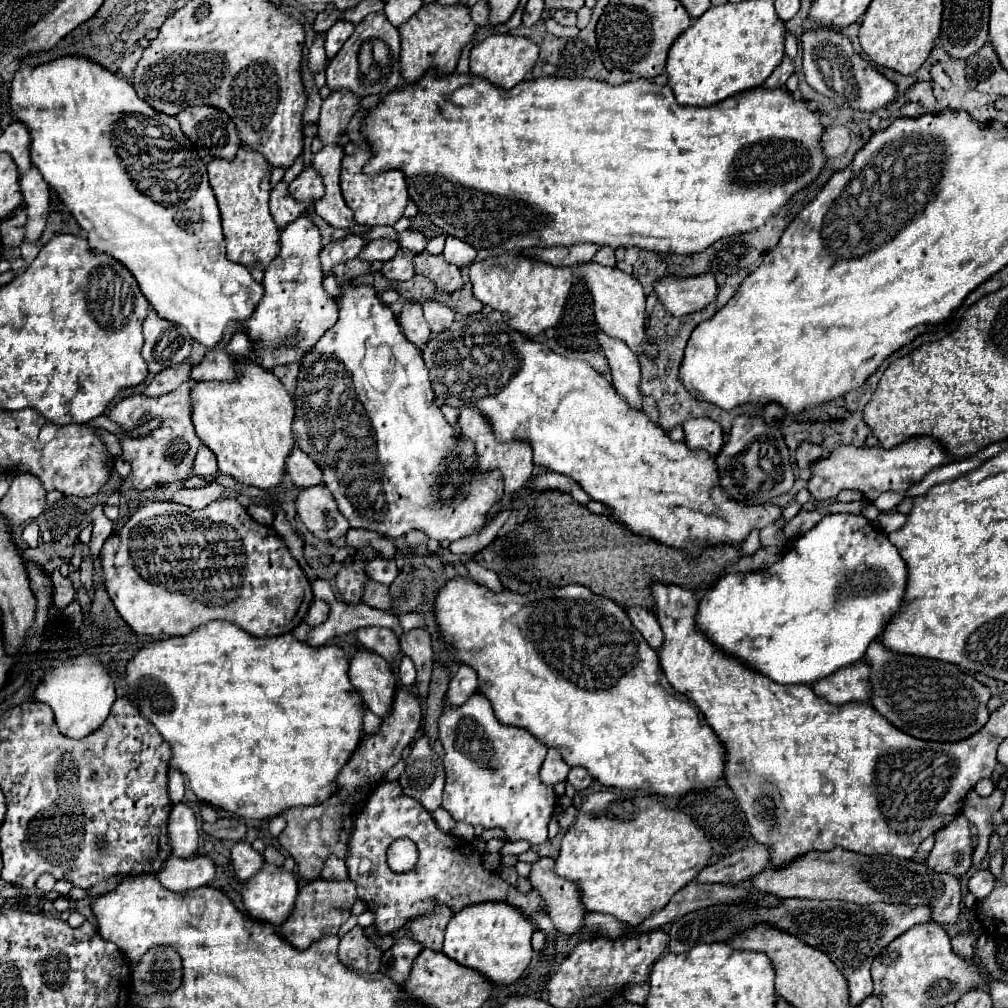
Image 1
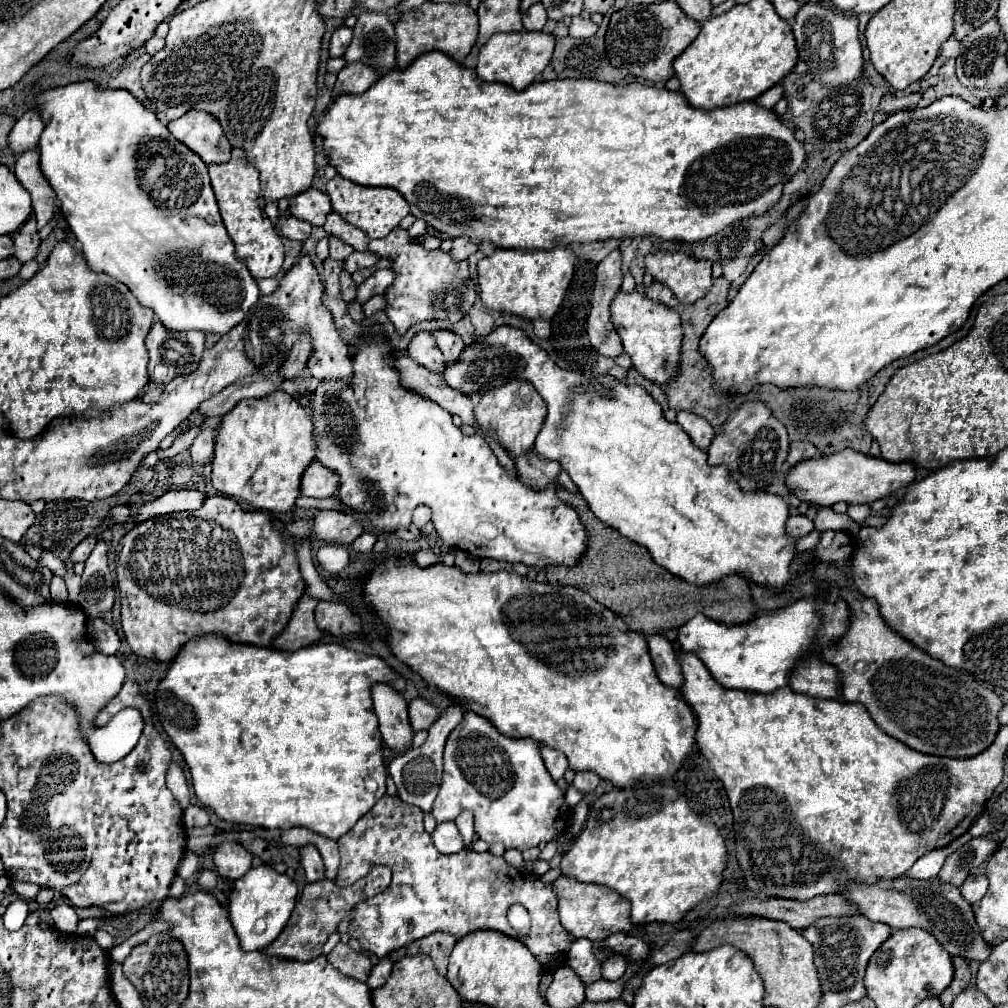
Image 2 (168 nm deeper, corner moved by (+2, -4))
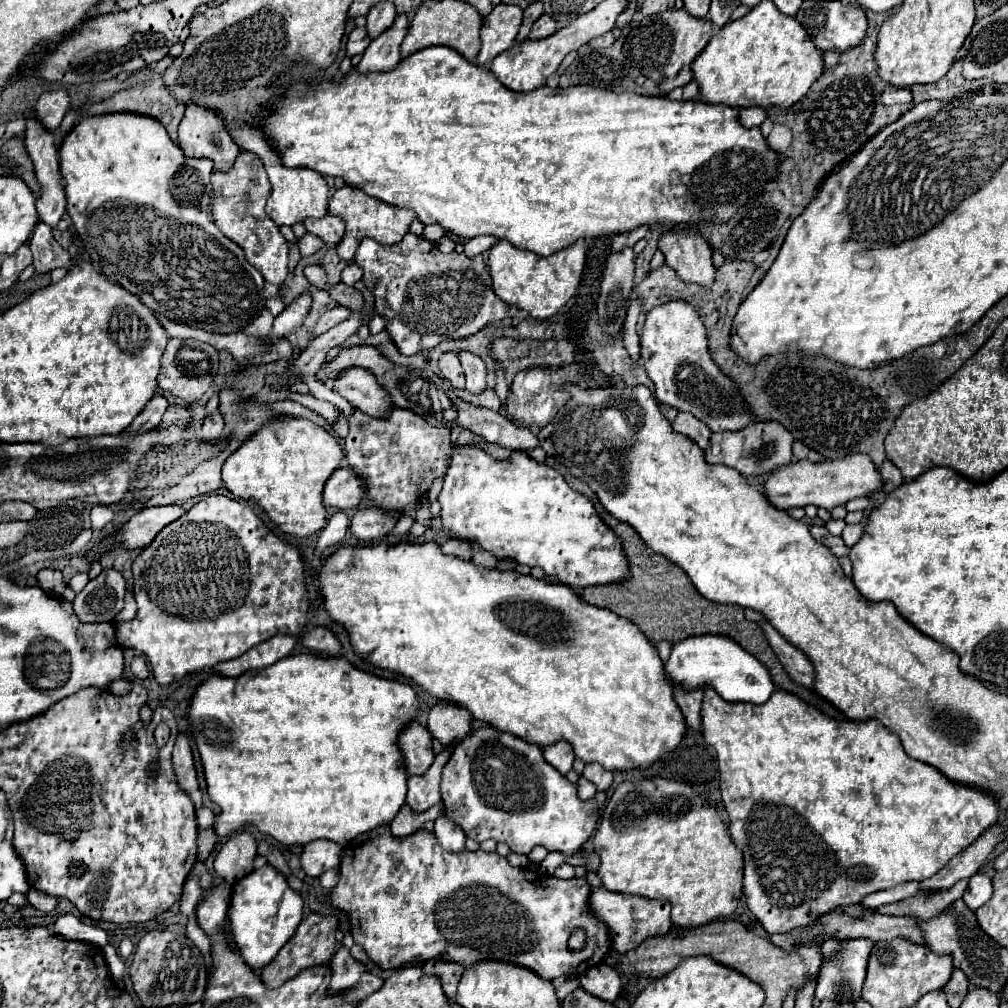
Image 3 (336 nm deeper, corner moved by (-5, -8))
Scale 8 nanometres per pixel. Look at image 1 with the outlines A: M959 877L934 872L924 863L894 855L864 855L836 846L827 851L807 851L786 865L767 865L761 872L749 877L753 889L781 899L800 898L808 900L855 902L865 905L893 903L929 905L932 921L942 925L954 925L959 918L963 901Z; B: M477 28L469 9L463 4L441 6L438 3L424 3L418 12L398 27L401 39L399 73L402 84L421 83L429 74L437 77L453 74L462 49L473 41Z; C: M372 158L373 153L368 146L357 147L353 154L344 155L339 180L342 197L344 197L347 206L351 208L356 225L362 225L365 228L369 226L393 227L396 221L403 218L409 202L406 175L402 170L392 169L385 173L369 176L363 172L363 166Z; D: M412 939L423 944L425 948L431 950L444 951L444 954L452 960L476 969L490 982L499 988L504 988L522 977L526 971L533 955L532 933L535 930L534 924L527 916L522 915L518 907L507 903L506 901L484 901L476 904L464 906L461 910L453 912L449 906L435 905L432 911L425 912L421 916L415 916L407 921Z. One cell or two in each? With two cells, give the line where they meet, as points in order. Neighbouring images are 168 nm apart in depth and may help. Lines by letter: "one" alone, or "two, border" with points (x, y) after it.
A: one
B: one
C: one
D: two, border (453, 912), (444, 930), (442, 950)

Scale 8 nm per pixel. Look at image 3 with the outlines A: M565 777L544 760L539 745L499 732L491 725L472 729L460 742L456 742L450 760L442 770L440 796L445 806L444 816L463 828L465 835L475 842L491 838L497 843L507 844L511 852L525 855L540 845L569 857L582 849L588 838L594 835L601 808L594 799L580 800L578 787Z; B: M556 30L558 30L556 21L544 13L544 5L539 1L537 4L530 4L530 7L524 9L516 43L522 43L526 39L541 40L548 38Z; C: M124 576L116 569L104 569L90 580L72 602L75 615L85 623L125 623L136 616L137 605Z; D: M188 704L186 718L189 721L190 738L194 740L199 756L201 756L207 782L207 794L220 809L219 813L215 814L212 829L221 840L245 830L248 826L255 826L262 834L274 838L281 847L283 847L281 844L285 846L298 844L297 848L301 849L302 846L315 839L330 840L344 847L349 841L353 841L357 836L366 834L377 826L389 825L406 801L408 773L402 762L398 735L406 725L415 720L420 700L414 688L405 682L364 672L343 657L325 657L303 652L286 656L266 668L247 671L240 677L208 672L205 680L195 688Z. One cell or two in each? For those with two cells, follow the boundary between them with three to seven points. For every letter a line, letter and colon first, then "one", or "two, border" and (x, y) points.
A: one
B: two, border (543, 12), (530, 27), (527, 35), (528, 38)
C: two, border (129, 589), (123, 596), (122, 608), (115, 615), (115, 621)
D: one

